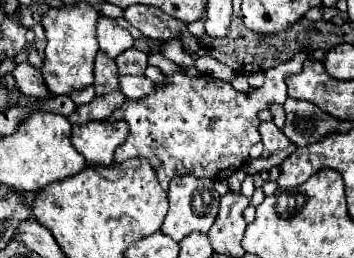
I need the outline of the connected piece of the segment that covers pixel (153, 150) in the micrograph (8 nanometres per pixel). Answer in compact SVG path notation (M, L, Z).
M298 49L296 55L290 61L284 61L272 69L268 69L266 81L260 89L256 89L254 93L246 95L236 91L228 81L220 81L208 75L198 75L194 79L188 79L182 75L182 71L174 73L168 77L168 85L156 85L156 93L152 93L150 97L144 97L142 101L126 101L126 105L122 105L122 109L116 109L108 121L116 123L116 121L126 121L130 127L130 137L124 141L124 145L120 145L114 153L114 161L116 163L124 163L126 159L132 157L144 157L154 165L156 171L156 179L162 185L164 191L168 191L170 181L176 175L194 175L194 177L208 177L208 179L216 179L218 173L228 171L228 169L240 169L242 163L248 161L248 151L254 143L260 141L260 133L258 133L258 117L256 113L260 109L266 109L270 103L284 103L286 101L286 77L294 75L302 69L302 63L306 61L308 49Z

